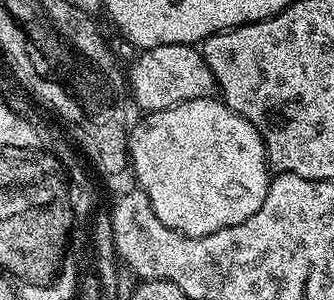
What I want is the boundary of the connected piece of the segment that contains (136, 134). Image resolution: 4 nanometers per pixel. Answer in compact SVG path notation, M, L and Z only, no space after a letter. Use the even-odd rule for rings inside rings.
M212 96L146 114L136 127L134 124L130 128L127 153L130 170L135 170L134 182L149 197L158 219L187 236L207 236L251 217L265 201L271 180L263 138L249 121L233 113L223 100Z

